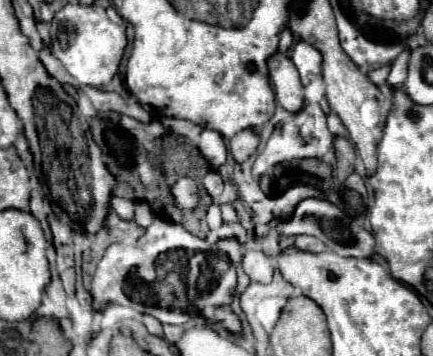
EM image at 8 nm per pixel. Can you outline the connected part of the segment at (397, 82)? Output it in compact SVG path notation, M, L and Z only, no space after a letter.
M402 50L396 60L392 62L392 70L390 70L390 76L386 80L388 86L392 88L402 88L404 82L406 82L406 66L408 66L408 58L410 58L410 50Z

